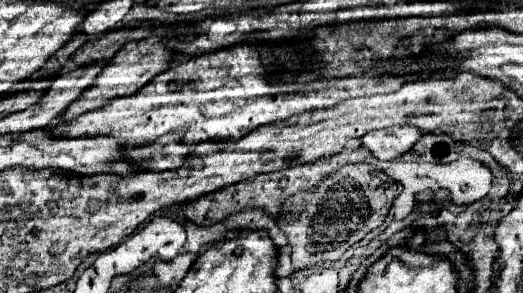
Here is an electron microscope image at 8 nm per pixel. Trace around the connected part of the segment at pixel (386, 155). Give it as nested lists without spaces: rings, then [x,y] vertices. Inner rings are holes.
[[[396,125],[386,129],[368,131],[362,135],[362,147],[366,147],[376,159],[380,161],[392,161],[406,151],[412,149],[412,145],[420,139],[420,131],[412,125]]]

